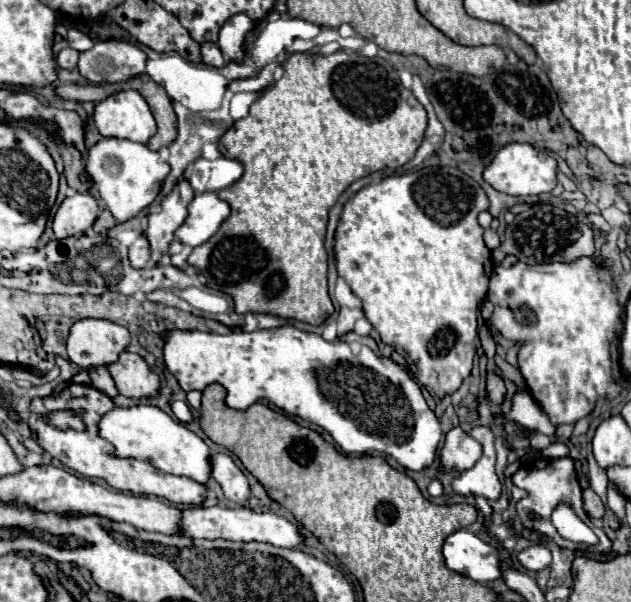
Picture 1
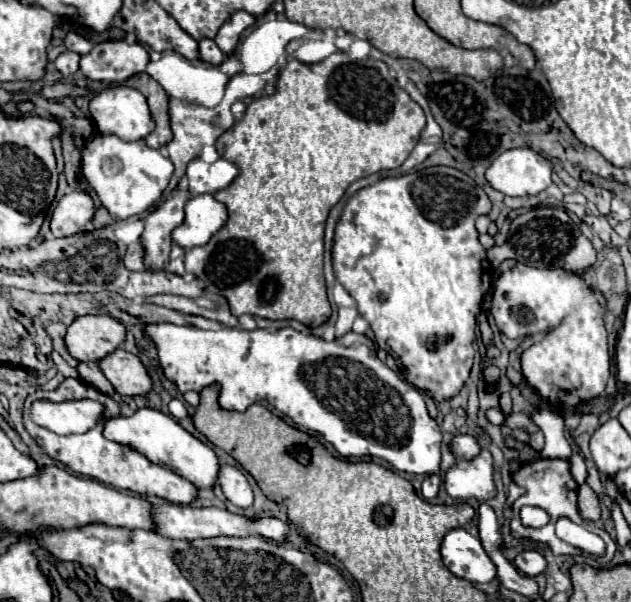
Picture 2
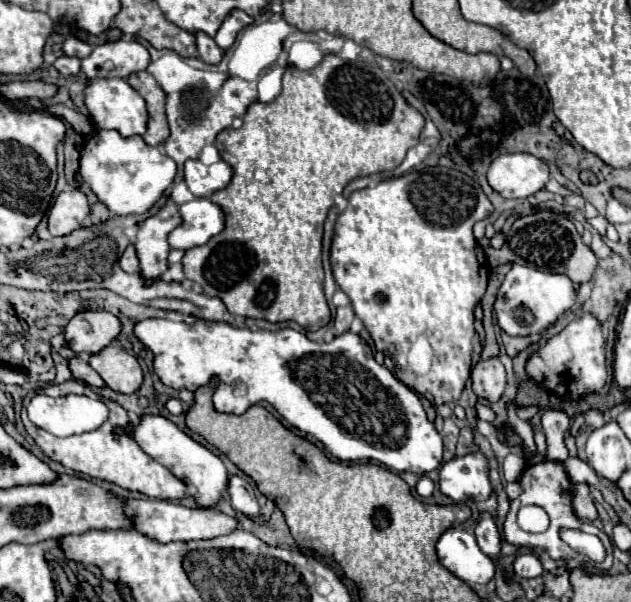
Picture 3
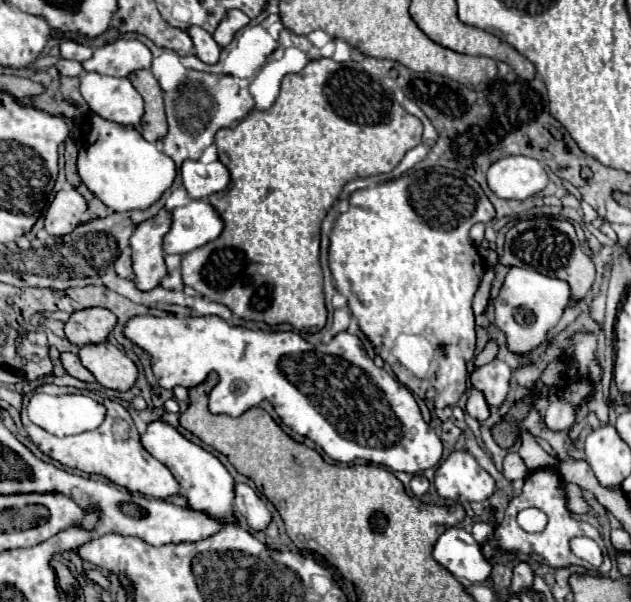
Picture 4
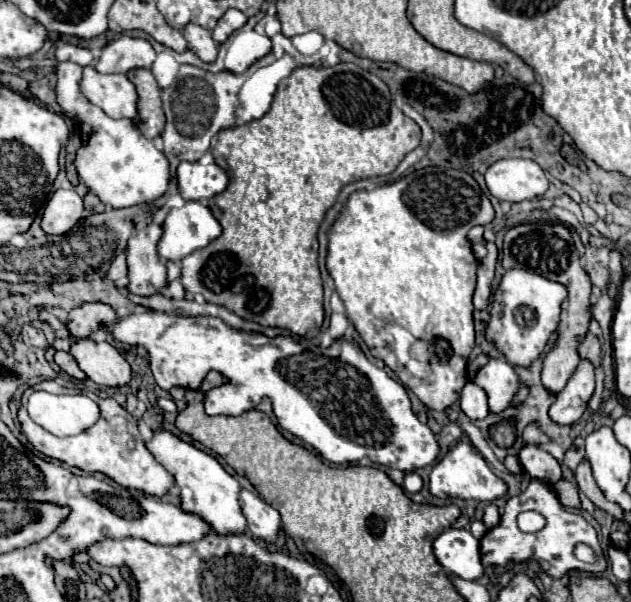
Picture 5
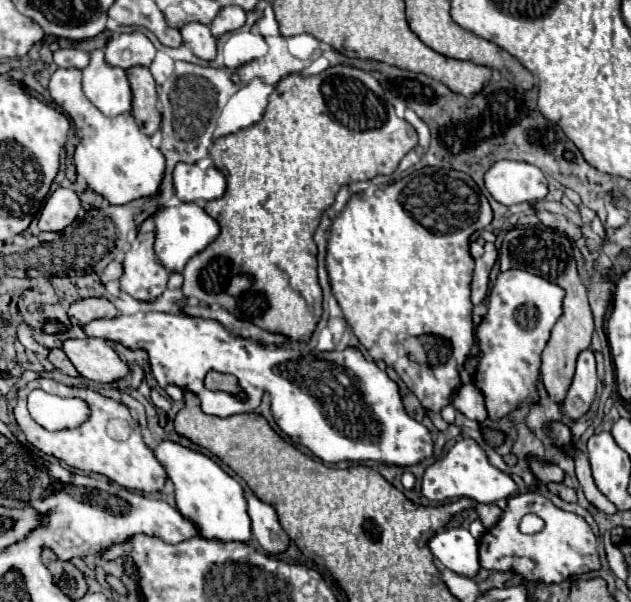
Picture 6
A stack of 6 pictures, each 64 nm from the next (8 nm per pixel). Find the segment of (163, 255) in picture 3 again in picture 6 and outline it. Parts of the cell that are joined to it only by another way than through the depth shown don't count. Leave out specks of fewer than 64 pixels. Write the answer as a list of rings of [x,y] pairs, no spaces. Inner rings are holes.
[[[154,232],[138,234],[124,258],[124,276],[120,286],[140,302],[156,300],[166,290],[166,282],[170,276],[152,252],[154,238]]]

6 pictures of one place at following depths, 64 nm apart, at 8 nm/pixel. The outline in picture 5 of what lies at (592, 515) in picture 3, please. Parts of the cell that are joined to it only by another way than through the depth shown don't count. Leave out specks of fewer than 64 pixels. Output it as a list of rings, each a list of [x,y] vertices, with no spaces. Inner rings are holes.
[[[558,480],[554,486],[552,486],[552,490],[558,494],[558,498],[560,498],[560,502],[566,506],[566,508],[580,508],[580,498],[578,498],[578,488],[572,484],[572,482],[568,482],[568,480]]]

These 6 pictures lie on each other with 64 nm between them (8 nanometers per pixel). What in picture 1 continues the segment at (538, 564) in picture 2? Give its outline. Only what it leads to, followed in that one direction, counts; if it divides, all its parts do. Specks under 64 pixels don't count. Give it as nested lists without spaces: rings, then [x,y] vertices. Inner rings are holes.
[[[532,544],[532,546],[524,548],[518,554],[518,560],[520,560],[520,564],[524,568],[538,572],[538,570],[542,570],[542,568],[546,568],[550,564],[552,554],[550,554],[550,550],[548,550],[546,544]]]

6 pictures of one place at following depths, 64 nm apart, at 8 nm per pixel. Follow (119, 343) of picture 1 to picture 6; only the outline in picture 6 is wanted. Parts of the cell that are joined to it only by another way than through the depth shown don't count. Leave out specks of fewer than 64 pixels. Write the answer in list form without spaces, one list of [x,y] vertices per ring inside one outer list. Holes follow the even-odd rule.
[[[86,298],[86,300],[78,300],[68,310],[68,318],[70,318],[72,326],[76,326],[76,328],[82,328],[84,324],[88,324],[92,320],[112,318],[112,316],[118,316],[118,310],[106,298]]]

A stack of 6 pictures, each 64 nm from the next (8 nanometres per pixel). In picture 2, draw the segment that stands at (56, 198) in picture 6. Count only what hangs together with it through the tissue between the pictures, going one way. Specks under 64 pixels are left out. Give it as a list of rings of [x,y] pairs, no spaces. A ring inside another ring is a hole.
[[[86,192],[66,194],[58,202],[58,206],[52,214],[52,220],[50,220],[52,234],[58,238],[66,238],[66,236],[86,230],[94,218],[94,212],[96,212],[96,208],[94,208],[94,200],[90,194],[86,194]]]

